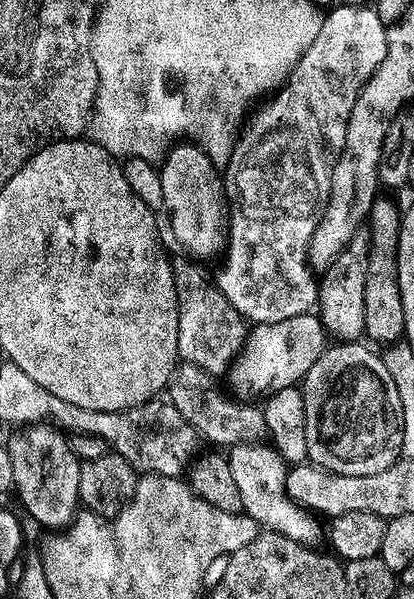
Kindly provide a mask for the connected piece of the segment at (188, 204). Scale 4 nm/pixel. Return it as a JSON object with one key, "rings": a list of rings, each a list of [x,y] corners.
{"rings":[[[195,144],[174,146],[177,147],[166,153],[161,165],[163,204],[166,213],[171,213],[171,230],[193,257],[211,258],[225,246],[225,198],[220,187],[219,190],[215,187],[215,178],[211,175],[213,162],[206,149]]]}

